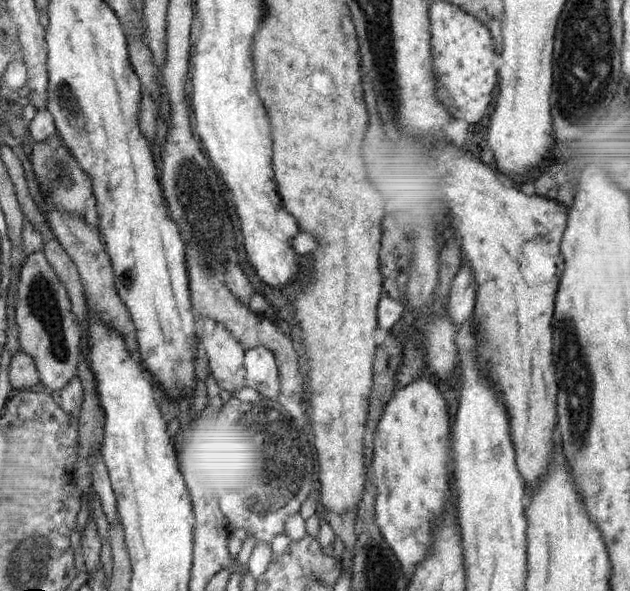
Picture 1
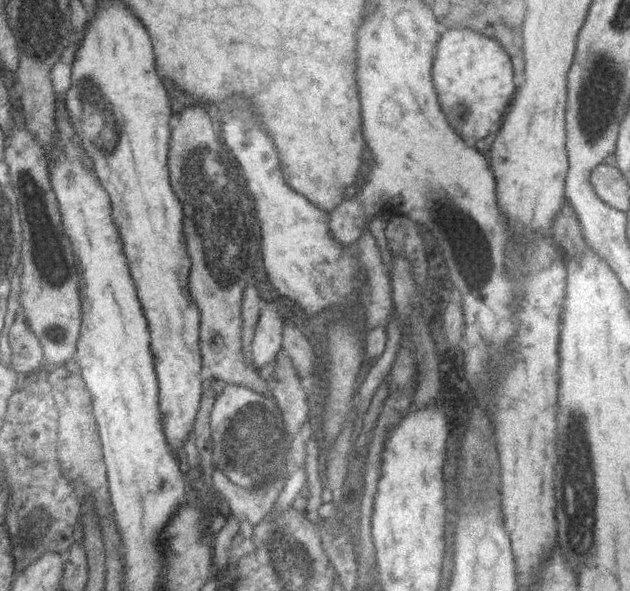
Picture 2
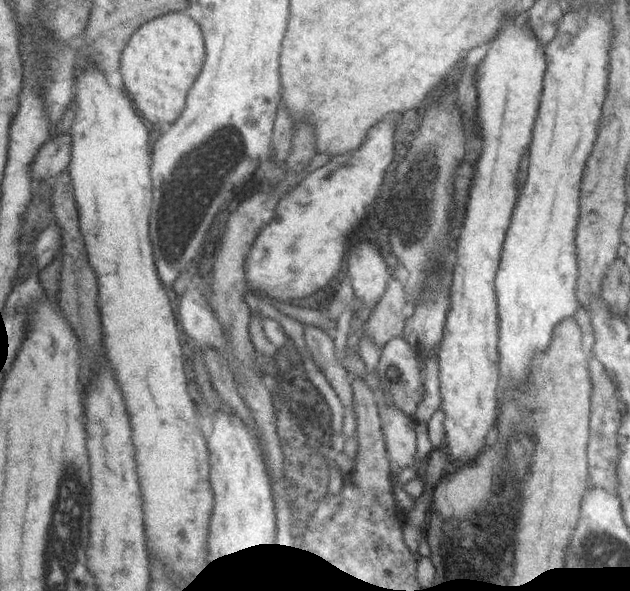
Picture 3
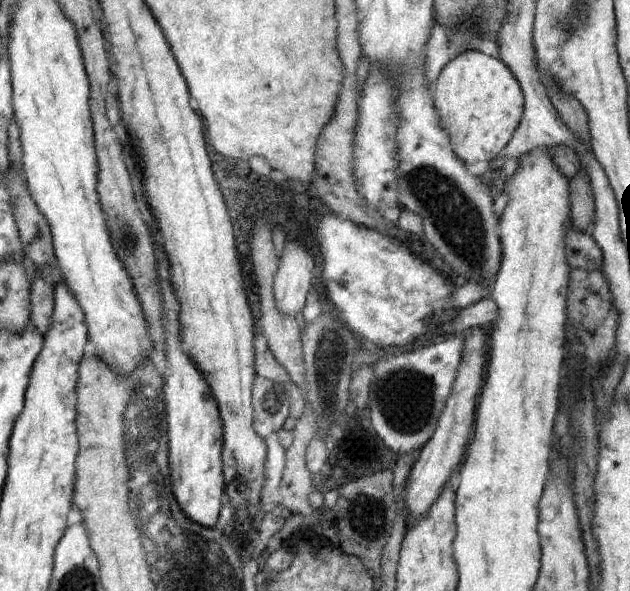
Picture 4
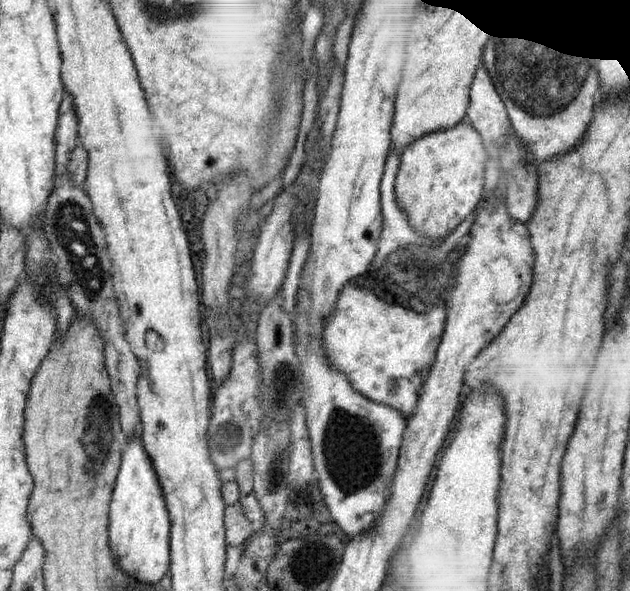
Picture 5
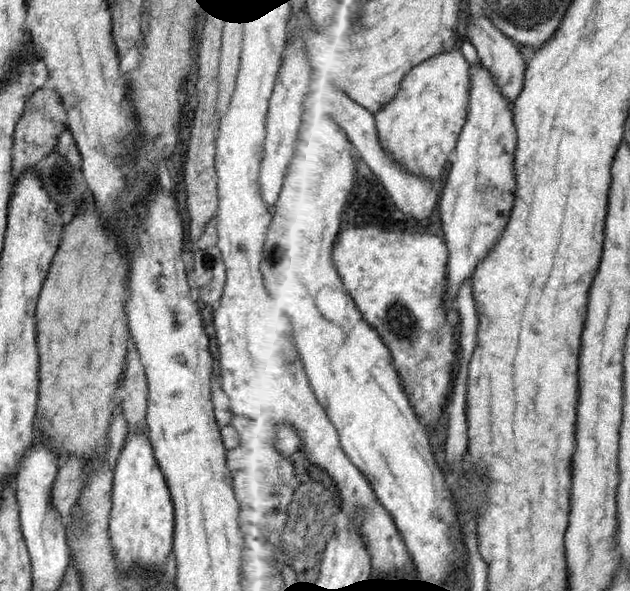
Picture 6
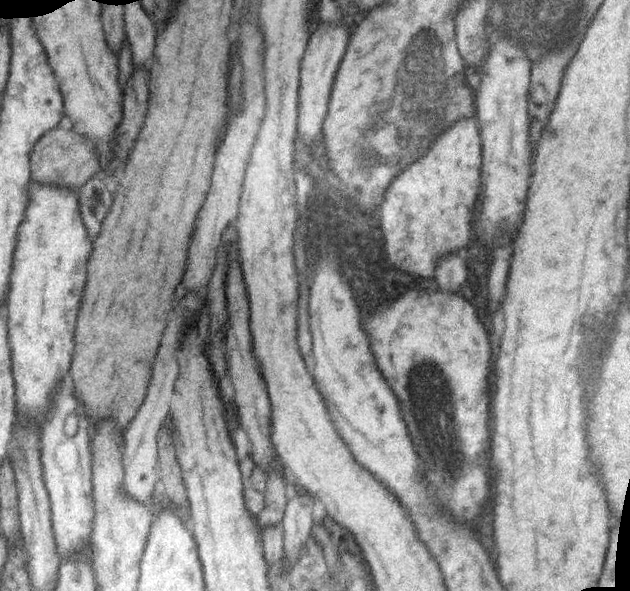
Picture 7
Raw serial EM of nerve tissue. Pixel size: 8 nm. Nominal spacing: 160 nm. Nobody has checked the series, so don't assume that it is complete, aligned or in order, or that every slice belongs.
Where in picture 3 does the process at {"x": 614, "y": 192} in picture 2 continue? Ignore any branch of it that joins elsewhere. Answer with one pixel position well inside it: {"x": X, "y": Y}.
{"x": 52, "y": 159}

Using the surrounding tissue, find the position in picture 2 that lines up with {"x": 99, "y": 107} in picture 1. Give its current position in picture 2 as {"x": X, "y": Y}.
{"x": 119, "y": 93}

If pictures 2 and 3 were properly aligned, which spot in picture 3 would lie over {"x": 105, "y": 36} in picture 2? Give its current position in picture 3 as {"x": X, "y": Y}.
{"x": 524, "y": 0}

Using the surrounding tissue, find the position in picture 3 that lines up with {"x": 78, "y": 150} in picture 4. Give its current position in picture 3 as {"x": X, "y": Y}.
{"x": 571, "y": 94}

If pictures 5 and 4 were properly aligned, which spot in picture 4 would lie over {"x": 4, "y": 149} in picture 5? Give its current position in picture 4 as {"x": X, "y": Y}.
{"x": 32, "y": 119}

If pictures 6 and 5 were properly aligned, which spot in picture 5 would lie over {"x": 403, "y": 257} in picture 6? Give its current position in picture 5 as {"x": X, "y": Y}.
{"x": 403, "y": 336}

